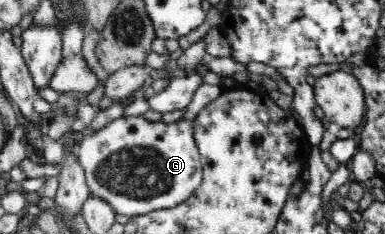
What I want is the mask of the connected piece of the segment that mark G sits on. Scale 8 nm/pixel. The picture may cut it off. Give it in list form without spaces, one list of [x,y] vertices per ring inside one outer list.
[[[142,116],[114,119],[99,131],[81,138],[77,152],[90,193],[109,203],[117,214],[125,216],[141,216],[159,209],[176,208],[203,182],[203,162],[193,139],[193,124],[181,119],[171,124],[149,122]]]

